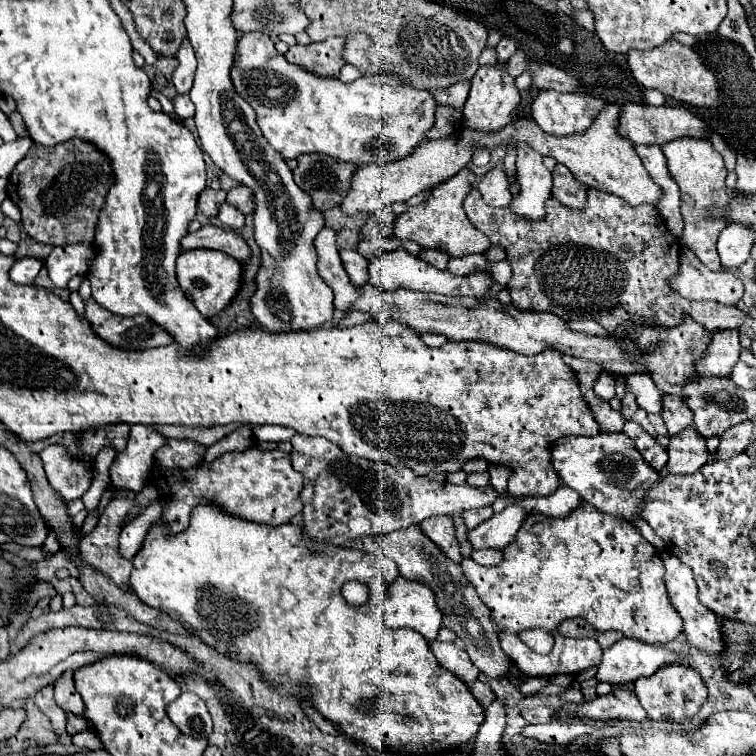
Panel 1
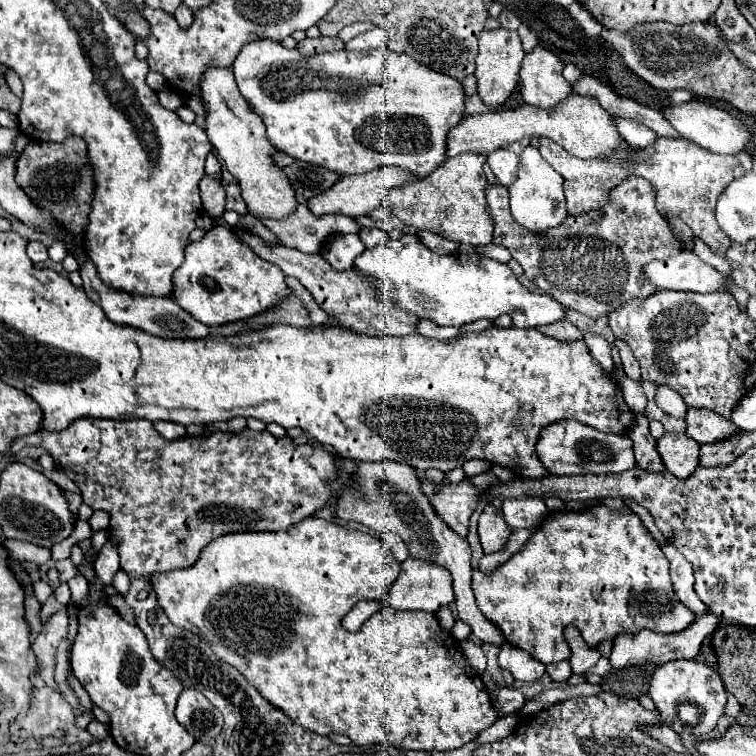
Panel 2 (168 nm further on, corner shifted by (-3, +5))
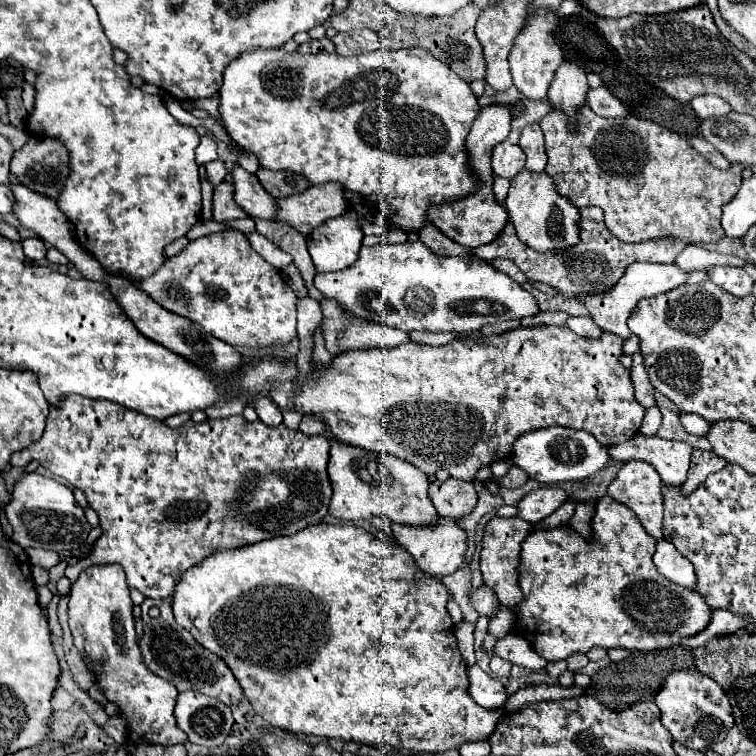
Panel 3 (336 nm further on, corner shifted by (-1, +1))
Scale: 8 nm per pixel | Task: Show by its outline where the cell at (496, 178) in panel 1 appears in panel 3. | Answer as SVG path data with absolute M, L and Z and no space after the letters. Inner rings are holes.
M510 141L496 145L492 151L492 171L498 177L506 177L506 179L516 177L516 173L524 169L524 161L526 155L522 153L522 149L518 145L512 145Z

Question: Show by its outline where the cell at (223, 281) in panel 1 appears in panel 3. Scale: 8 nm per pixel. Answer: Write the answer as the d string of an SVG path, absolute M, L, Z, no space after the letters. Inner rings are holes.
M226 229L220 233L212 233L196 241L190 241L190 245L178 255L170 257L160 271L156 271L152 277L144 281L136 281L136 285L142 291L146 291L164 309L196 321L198 325L204 327L206 333L234 347L286 345L290 343L292 337L296 337L296 303L298 303L296 295L286 285L282 271L266 263L250 247L246 235L234 229Z

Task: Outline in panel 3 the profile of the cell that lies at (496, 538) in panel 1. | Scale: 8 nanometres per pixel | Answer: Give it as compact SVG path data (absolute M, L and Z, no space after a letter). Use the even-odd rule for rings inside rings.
M540 487L532 493L528 493L516 507L518 507L518 517L528 521L528 523L538 523L552 511L556 511L564 501L566 493L558 487Z

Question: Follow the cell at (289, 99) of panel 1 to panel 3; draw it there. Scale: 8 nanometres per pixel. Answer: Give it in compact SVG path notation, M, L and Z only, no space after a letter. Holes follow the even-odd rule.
M420 47L412 49L380 49L374 53L364 53L364 55L354 55L354 57L342 57L338 53L314 53L314 55L302 55L302 53L286 53L284 49L252 49L248 53L242 53L232 61L226 71L224 71L224 85L220 89L220 115L224 119L224 125L230 133L230 137L242 145L246 151L254 153L264 169L272 171L292 171L292 173L302 173L308 177L312 185L320 183L342 183L346 189L356 191L360 195L380 195L388 207L390 207L390 219L394 221L396 227L400 229L420 229L426 221L426 209L430 203L448 203L454 201L456 197L464 197L464 193L472 193L476 187L474 177L468 173L468 155L466 155L466 135L470 133L470 125L474 117L478 115L480 107L476 103L474 93L470 91L470 85L460 79L450 67L440 63L436 57L432 57L428 51Z

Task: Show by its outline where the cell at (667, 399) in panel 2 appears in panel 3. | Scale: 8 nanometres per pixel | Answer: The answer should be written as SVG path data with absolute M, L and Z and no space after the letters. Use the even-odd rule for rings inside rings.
M680 413L680 423L684 425L684 429L692 435L706 435L710 429L710 423L704 421L700 415L692 415L692 413Z

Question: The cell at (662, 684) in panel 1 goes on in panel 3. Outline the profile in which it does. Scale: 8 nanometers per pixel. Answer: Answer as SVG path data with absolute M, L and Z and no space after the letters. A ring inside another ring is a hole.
M682 669L666 677L666 683L660 687L654 703L662 711L662 725L672 733L674 741L680 741L688 749L704 751L716 741L724 739L728 729L734 725L734 713L724 689L710 677Z

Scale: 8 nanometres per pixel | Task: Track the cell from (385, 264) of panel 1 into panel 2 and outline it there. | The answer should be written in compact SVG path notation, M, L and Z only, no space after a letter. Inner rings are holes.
M402 235L400 239L392 241L386 239L384 243L366 249L360 253L354 261L354 269L358 275L374 277L376 279L376 289L378 295L384 301L394 303L398 309L406 311L408 315L414 315L418 319L430 319L436 325L442 327L462 327L466 323L472 323L476 319L488 319L494 321L498 315L508 313L514 321L516 327L536 327L544 323L554 323L558 319L564 319L562 307L548 295L528 291L526 287L520 285L512 269L504 263L498 263L494 259L488 259L482 253L456 253L456 255L438 255L430 251L422 241L418 241L416 235Z

